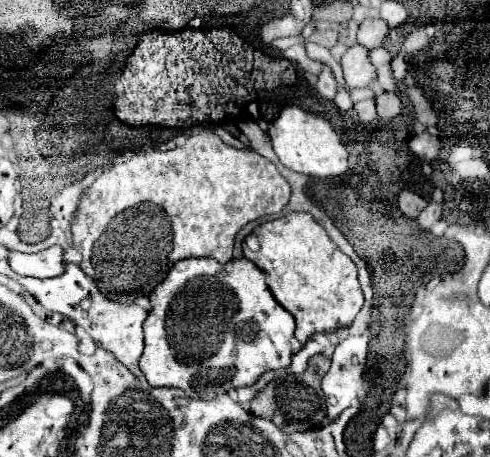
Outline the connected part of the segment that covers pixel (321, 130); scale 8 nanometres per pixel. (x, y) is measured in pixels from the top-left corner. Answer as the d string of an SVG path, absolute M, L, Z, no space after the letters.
M285 107L279 117L269 125L269 137L273 141L273 149L281 163L297 173L305 173L311 177L335 177L347 171L349 167L349 153L347 147L343 145L339 133L333 129L329 121L323 117L309 113L301 107Z

